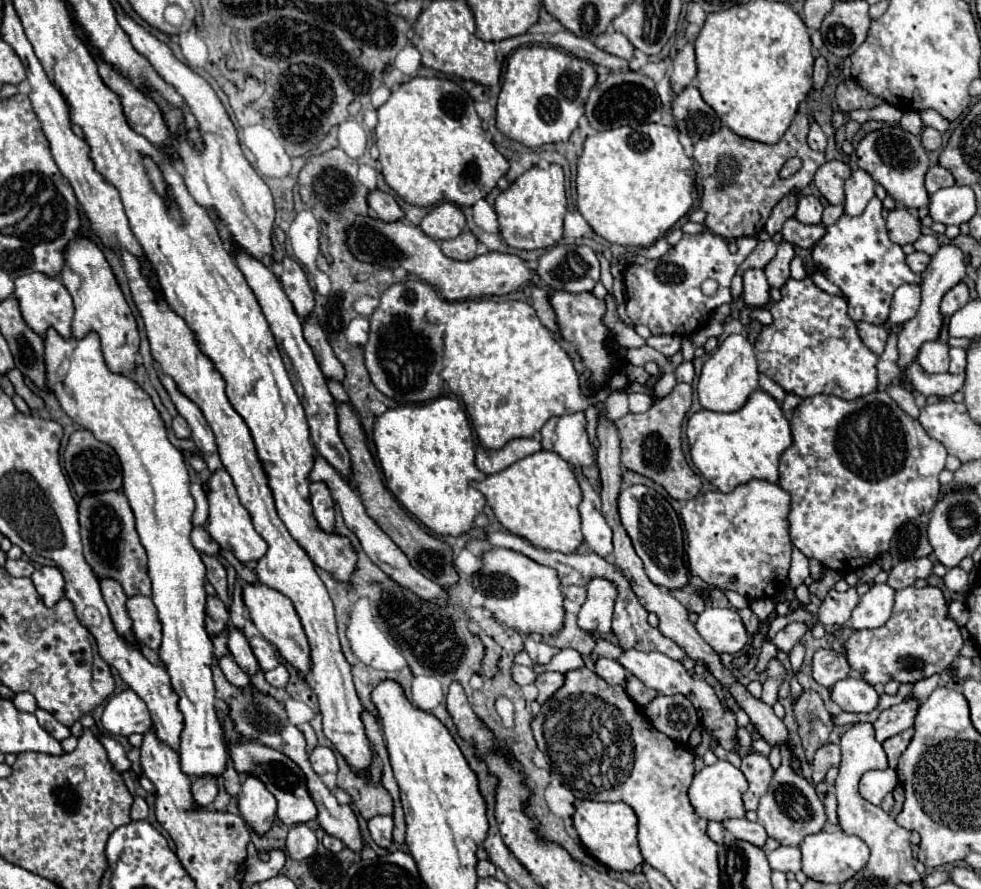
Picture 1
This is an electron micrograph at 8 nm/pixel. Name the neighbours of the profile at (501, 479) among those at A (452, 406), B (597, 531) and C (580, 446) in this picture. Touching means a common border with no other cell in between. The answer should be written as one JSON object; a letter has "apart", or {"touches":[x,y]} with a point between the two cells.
{"A":{"touches":[480,490]},"B":{"touches":[578,507]},"C":{"touches":[562,457]}}

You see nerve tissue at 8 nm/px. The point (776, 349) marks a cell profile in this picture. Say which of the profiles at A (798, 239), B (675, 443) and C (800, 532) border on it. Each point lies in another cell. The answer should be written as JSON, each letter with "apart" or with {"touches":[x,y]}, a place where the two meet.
{"A":"apart","B":"apart","C":{"touches":[839,396]}}

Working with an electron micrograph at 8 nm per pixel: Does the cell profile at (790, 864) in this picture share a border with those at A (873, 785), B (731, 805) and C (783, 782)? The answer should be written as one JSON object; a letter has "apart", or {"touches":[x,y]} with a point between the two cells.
{"A":"apart","B":"apart","C":{"touches":[790,845]}}

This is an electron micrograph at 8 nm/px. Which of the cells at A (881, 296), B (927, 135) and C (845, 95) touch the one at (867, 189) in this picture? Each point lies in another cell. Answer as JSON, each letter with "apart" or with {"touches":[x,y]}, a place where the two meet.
{"A":{"touches":[863,211]},"B":"apart","C":"apart"}

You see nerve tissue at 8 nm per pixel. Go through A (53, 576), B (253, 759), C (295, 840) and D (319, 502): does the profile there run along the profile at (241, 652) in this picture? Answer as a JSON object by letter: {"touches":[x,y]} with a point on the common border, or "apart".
{"A":"apart","B":"apart","C":"apart","D":"apart"}

